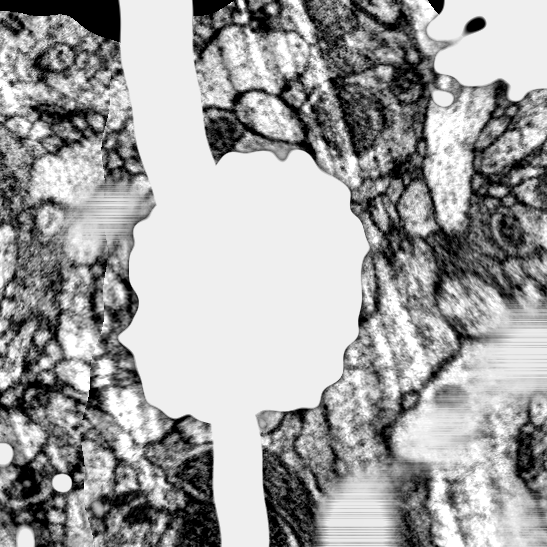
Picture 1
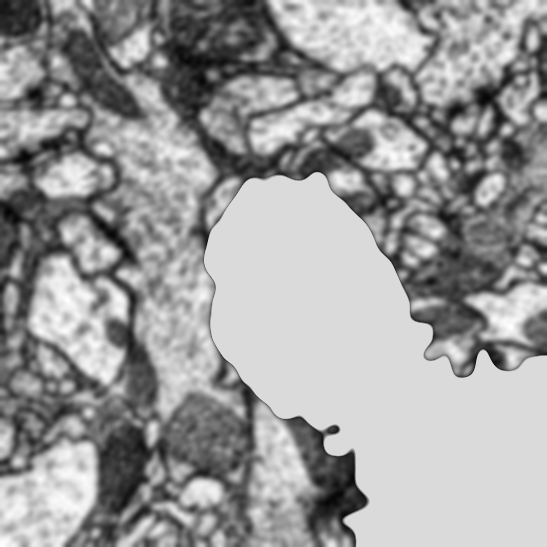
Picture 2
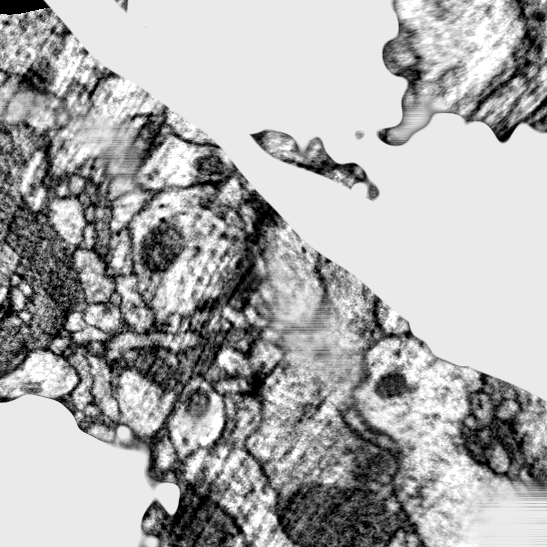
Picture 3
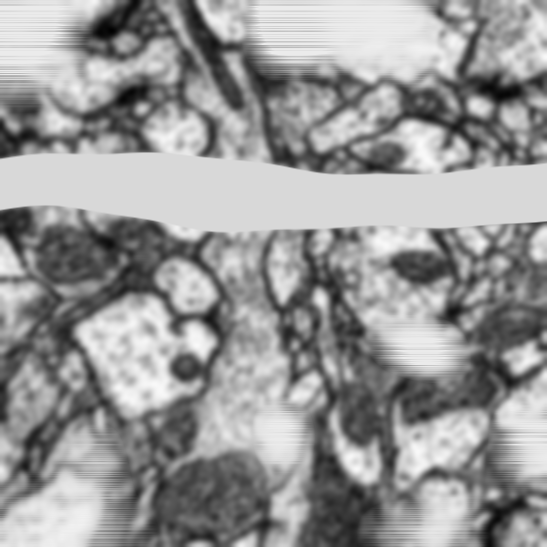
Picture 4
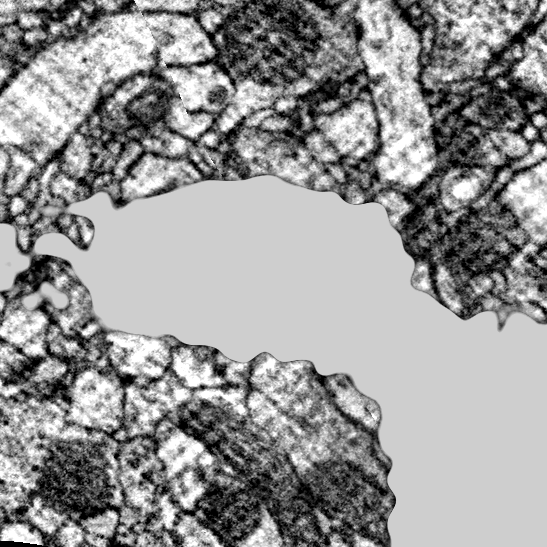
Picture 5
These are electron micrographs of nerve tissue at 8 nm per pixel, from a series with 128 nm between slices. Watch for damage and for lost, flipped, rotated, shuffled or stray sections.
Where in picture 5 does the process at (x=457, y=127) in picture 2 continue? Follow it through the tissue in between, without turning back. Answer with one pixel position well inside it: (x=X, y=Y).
(x=40, y=108)

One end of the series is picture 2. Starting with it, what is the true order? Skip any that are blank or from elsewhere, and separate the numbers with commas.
2, 4, 3, 1, 5

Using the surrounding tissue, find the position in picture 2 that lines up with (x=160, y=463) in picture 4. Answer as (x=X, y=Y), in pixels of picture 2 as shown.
(x=145, y=423)

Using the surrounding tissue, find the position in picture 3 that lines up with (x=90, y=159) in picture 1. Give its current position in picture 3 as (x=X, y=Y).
(x=64, y=142)

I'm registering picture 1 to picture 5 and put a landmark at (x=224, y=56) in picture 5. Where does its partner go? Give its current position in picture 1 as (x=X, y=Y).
(x=303, y=131)

